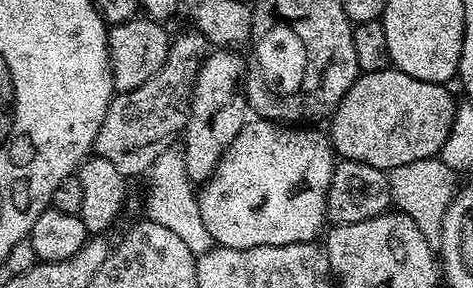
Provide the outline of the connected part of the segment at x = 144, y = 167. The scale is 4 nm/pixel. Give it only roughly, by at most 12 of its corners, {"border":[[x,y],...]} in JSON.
{"border":[[171,39],[144,86],[115,95],[93,155],[149,173],[185,133],[208,55]]}

